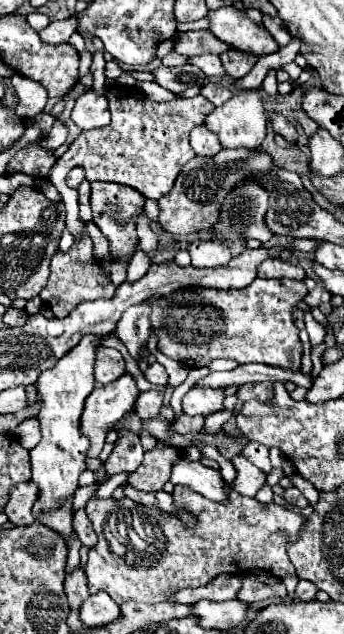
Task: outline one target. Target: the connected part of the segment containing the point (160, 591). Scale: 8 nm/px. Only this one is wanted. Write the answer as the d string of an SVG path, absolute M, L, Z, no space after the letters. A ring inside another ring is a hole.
M183 485L175 487L173 499L177 507L189 509L199 523L191 529L183 527L179 519L175 519L169 513L163 513L159 509L151 509L145 505L139 505L131 499L95 499L91 497L85 511L95 527L95 533L99 537L99 543L89 551L89 563L87 563L87 579L89 579L89 591L99 593L105 591L111 595L113 601L119 605L125 601L139 601L139 603L159 603L167 601L173 593L185 587L203 587L209 581L213 581L221 573L235 573L243 575L251 569L267 571L279 579L285 579L289 575L295 575L295 567L291 565L291 559L287 557L287 545L291 541L299 539L299 533L303 531L303 525L307 525L307 517L295 511L289 511L281 505L263 505L257 499L243 497L235 493L229 487L229 503L217 505L213 501L207 501L199 493L185 489Z

